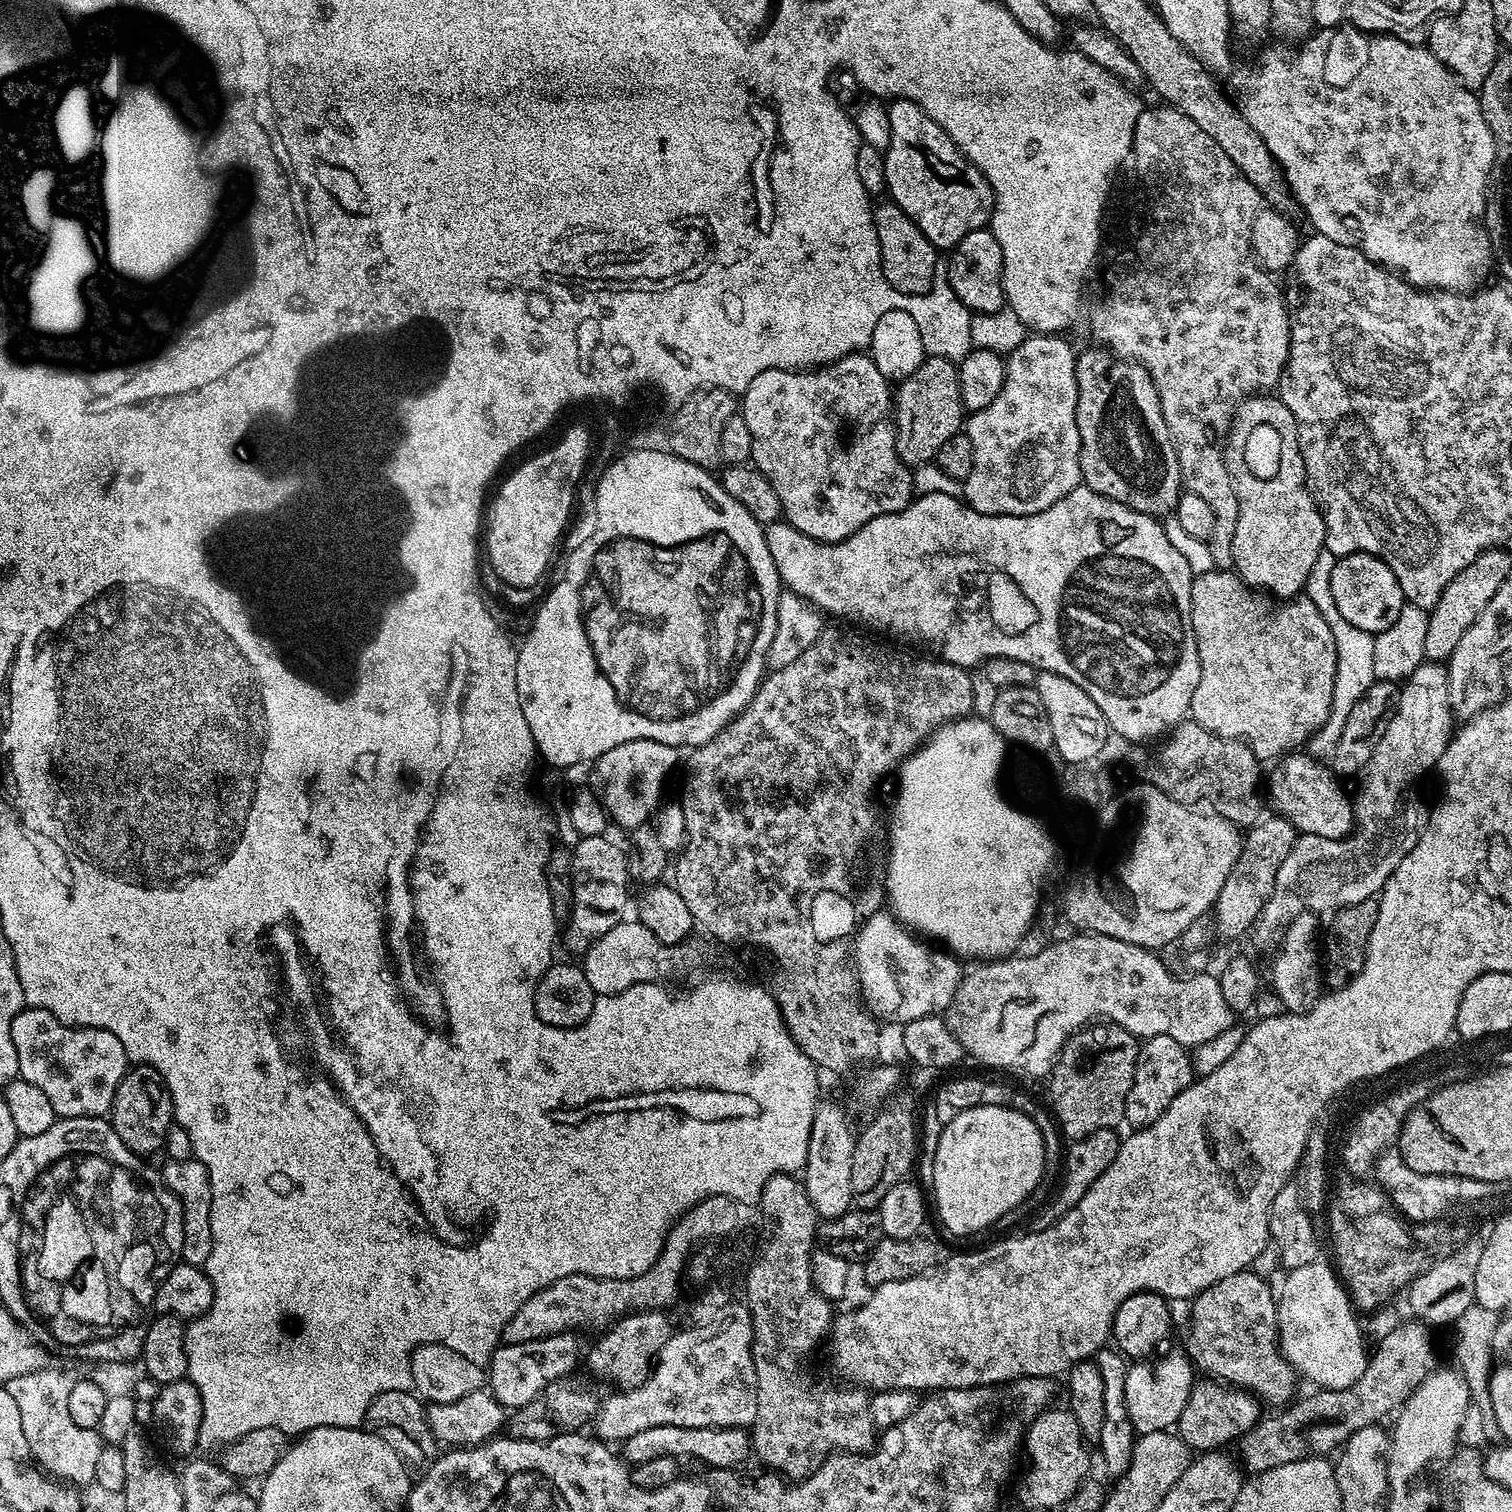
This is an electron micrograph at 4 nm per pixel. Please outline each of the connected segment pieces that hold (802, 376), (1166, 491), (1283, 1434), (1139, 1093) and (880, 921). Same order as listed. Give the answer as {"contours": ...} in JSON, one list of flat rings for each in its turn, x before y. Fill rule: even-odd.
{"contours":[[[868,354,844,356,832,364,823,365,819,370,793,370,791,368,762,370,762,374,758,374,758,378,754,378,754,382,750,382,750,386,742,394,742,415,747,428,750,429,752,439,751,463,774,488,783,519,794,525,802,534,809,536,811,540,821,540,824,544,840,544,854,535,862,526,866,526,866,522,879,516,901,512,907,504,912,503,914,499,913,469,902,463,896,452,896,425,890,415,890,401,893,396,894,392,889,380,882,374,882,370,878,370,878,366,874,366,872,357]],[[1091,346,1083,353,1082,351,1076,357,1076,389,1082,390,1082,402,1088,402,1088,410,1086,412,1076,412,1082,416,1076,416,1078,422,1078,438,1080,439,1080,478,1083,487,1094,490,1098,494,1102,494,1106,498,1110,498,1114,502,1122,502,1128,508,1133,508,1136,512,1141,512,1147,516,1155,516,1164,518,1164,515,1171,513,1175,509,1178,498,1182,491,1180,483,1180,467,1176,461,1176,449,1172,447,1172,439,1168,437,1168,427,1162,418,1162,406,1158,398,1158,390,1154,386,1154,382,1150,378,1150,374,1144,368,1140,371,1140,378,1136,378,1136,386,1146,386,1146,388,1136,388,1136,398,1140,404,1140,410,1144,412,1144,418,1152,430,1152,434,1156,436,1156,440,1160,442,1166,460,1168,460,1168,468,1162,470,1162,482,1160,482,1160,490,1156,494,1144,494,1136,492,1132,488,1128,488,1120,478,1116,478,1114,472,1110,472,1110,468,1102,462,1102,456,1096,452,1096,424,1100,418,1100,410,1102,404,1110,392,1112,382,1118,378,1118,372,1122,372,1122,368,1112,366,1112,363,1117,359,1111,352,1100,346],[1088,414,1088,416,1084,416]],[[1403,1321,1384,1336,1379,1337,1378,1346,1369,1355,1366,1370,1358,1382,1342,1389,1321,1389,1297,1402,1287,1405,1272,1418,1258,1420,1246,1434,1236,1442,1238,1456,1247,1473,1255,1474,1303,1459,1308,1453,1322,1456,1343,1445,1356,1431,1375,1425,1392,1410,1397,1411,1408,1399,1409,1393,1418,1387,1433,1371,1434,1346,1431,1327,1423,1321]],[[1149,1036,1139,1045,1140,1053,1136,1059,1134,1082,1130,1086,1130,1094,1126,1094,1123,1123,1133,1124,1133,1129,1148,1128,1158,1117,1192,1085,1194,1073,1189,1049,1183,1044,1174,1042,1169,1036]],[[884,915,876,916,864,929,859,940,857,960,868,1000,871,1000,876,1012,889,1017,897,1015,908,1024,947,1009,960,985,961,961,939,947,927,948,926,945,923,939,900,932],[892,960,896,960,896,964,892,964]]]}

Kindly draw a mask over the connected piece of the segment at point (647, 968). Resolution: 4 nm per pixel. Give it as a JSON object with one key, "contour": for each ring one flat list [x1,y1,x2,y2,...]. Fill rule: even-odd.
{"contour":[[625,919,614,926,614,930,606,930,594,946,590,946,582,956,582,967,586,974,586,982,590,982,597,996,613,996,635,984,652,982,652,940,654,934,639,919]]}

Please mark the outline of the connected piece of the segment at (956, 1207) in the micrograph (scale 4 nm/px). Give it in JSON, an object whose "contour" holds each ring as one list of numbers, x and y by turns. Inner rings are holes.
{"contour":[[999,1104,962,1110,962,1114,954,1117,945,1128,939,1129,935,1142,934,1186,930,1192,936,1195,936,1212,941,1222,956,1236,968,1236,971,1232,990,1227,999,1216,1018,1207,1046,1175,1042,1133,1019,1108]]}

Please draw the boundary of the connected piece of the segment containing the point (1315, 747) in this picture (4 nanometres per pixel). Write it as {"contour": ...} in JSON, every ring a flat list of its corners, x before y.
{"contour":[[1327,550,1320,552,1314,567,1310,569,1310,578,1306,585,1306,599,1314,602,1318,614,1322,614,1326,626,1330,626,1330,634,1333,635,1336,647,1336,677,1328,721,1306,741,1307,751,1317,758,1331,757,1332,751,1338,746,1342,726,1346,726,1346,718,1350,710,1354,710,1354,702,1358,702,1358,698,1362,698,1362,694,1366,694,1366,690,1370,690,1372,683,1377,680,1374,672,1376,636,1366,630,1358,630,1358,626,1350,626,1350,622,1342,618,1342,613,1338,610,1338,602,1334,602,1334,590,1330,590,1330,574,1334,574,1337,559,1333,552]]}

